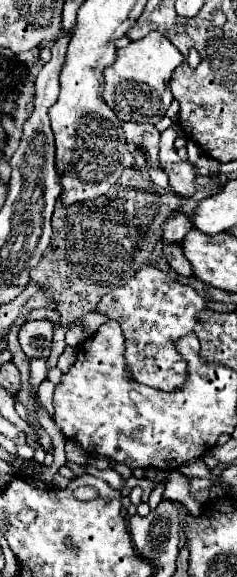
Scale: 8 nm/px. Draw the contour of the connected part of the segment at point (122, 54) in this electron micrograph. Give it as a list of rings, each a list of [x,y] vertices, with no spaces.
[[[149,32],[145,38],[129,42],[129,46],[117,50],[113,66],[107,66],[103,70],[105,104],[117,114],[121,122],[159,122],[173,102],[169,90],[171,74],[183,60],[183,54],[159,32]]]

